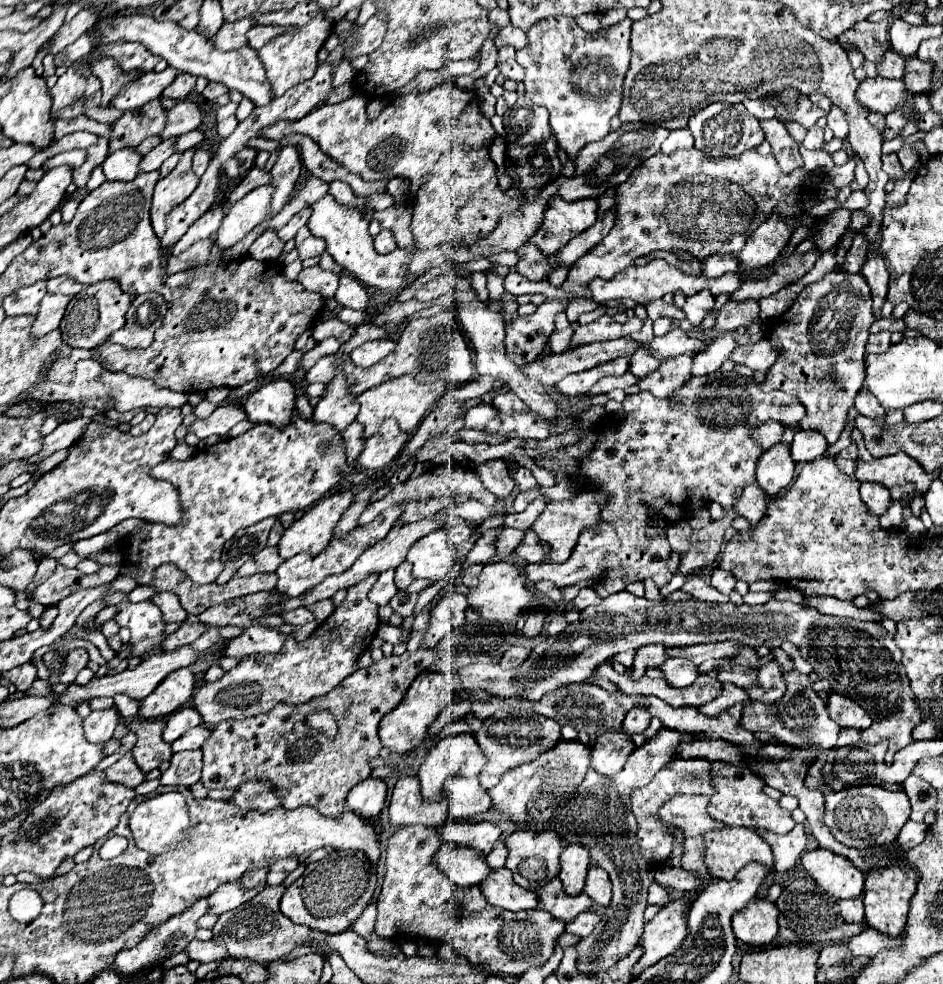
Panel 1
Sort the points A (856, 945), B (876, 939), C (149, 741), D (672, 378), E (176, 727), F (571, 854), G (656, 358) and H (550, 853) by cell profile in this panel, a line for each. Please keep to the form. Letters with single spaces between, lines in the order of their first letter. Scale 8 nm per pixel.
A B
C
D
E
F
G
H

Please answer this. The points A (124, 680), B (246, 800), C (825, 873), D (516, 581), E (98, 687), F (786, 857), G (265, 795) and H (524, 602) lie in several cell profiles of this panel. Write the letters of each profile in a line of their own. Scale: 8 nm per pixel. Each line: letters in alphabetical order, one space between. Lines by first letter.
A E
B G
C
D H
F

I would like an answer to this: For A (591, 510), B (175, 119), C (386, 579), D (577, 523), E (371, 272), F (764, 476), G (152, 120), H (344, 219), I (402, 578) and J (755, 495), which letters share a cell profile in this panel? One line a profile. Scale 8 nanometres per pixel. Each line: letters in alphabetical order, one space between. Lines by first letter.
A D
B
C
E H
F
G
I
J

